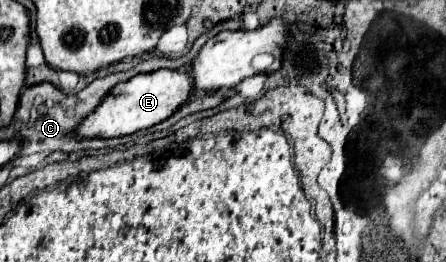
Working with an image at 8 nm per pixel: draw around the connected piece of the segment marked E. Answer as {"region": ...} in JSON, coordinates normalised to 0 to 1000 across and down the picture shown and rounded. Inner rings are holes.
{"region":[[[363,263],[350,279],[323,279],[296,294],[287,317],[265,317],[251,340],[251,363],[197,439],[197,454],[179,462],[179,485],[170,485],[166,523],[170,531],[251,531],[251,523],[274,523],[291,515],[314,492],[332,492],[368,454],[377,454],[404,401],[408,385],[426,363],[430,347],[430,294],[422,271],[386,271],[386,263]]]}

